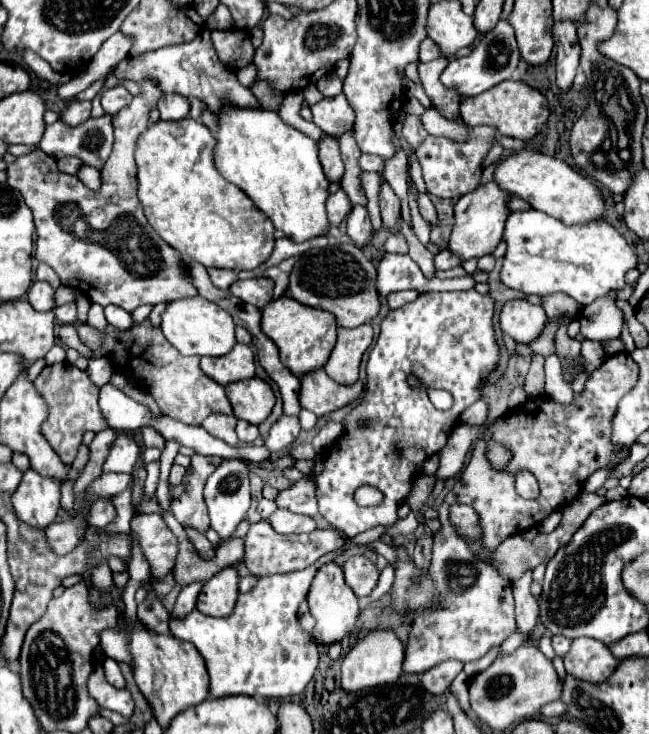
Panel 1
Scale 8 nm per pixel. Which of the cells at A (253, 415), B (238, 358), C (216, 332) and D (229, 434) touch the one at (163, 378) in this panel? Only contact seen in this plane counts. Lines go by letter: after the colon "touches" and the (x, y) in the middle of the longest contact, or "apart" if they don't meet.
A: touches (228, 400)
B: touches (208, 375)
C: touches (175, 347)
D: touches (216, 412)

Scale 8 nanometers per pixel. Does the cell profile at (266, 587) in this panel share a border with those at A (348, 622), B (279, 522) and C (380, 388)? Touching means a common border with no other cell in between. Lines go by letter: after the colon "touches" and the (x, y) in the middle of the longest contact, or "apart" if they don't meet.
A: touches (313, 577)
B: apart
C: touches (366, 530)

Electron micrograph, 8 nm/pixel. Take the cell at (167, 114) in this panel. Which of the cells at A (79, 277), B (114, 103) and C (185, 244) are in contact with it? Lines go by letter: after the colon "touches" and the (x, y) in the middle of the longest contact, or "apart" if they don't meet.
A: touches (160, 99)
B: apart
C: touches (173, 121)

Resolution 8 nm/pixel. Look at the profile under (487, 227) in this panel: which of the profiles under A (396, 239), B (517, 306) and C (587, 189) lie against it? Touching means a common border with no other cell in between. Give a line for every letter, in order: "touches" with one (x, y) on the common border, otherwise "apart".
A: apart
B: apart
C: touches (503, 188)

